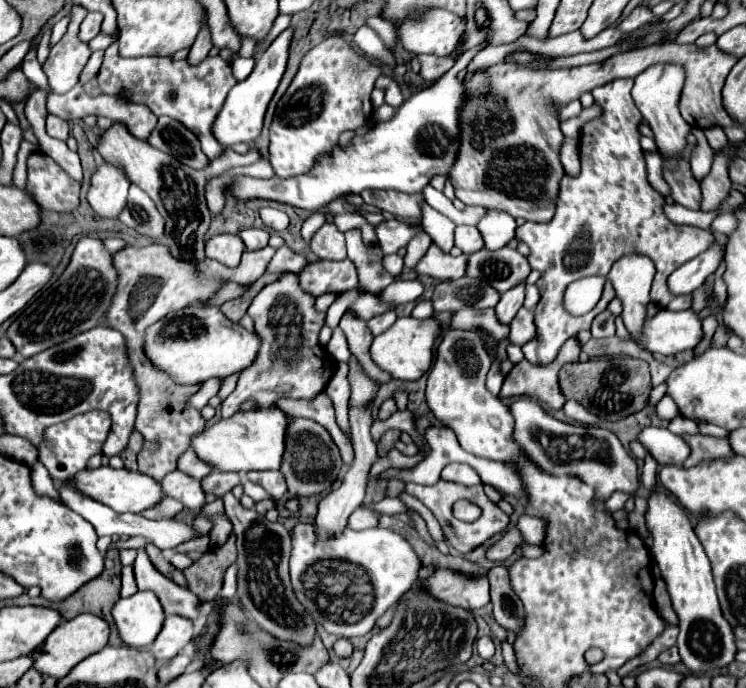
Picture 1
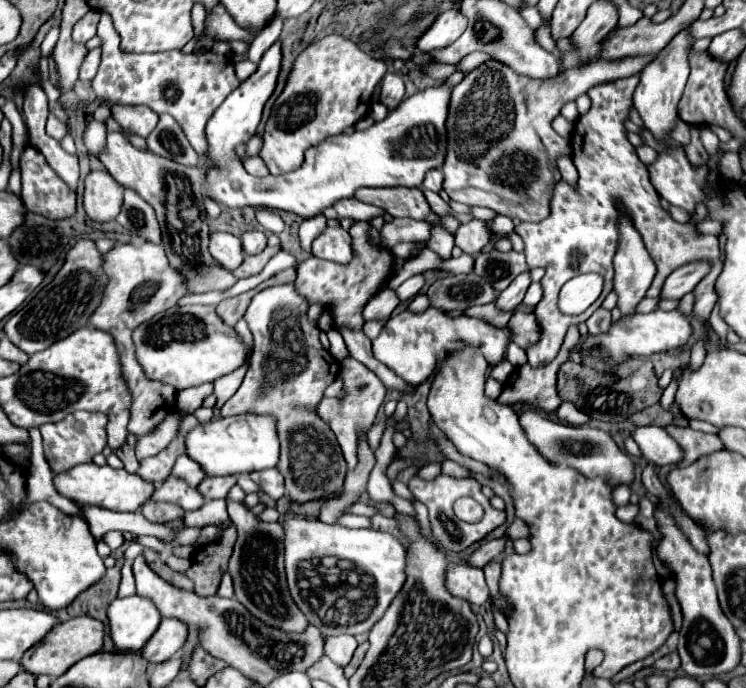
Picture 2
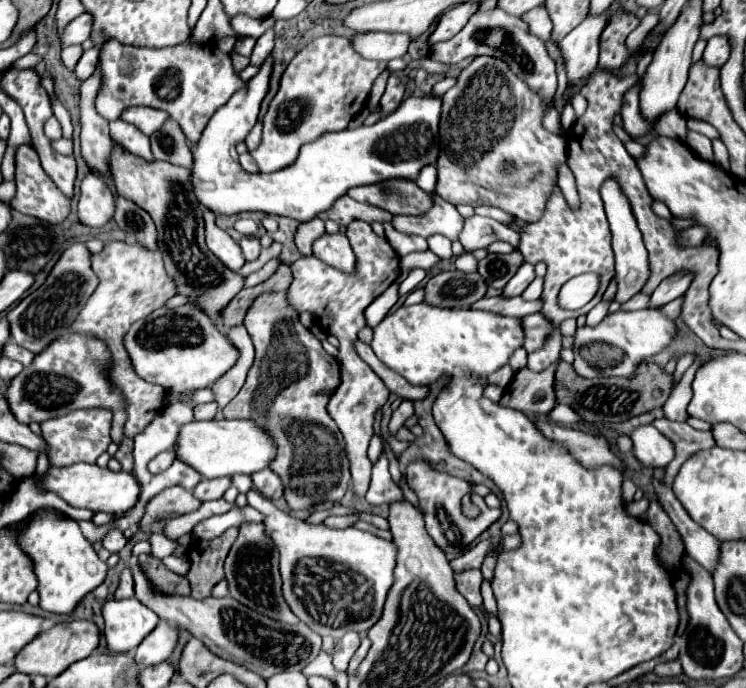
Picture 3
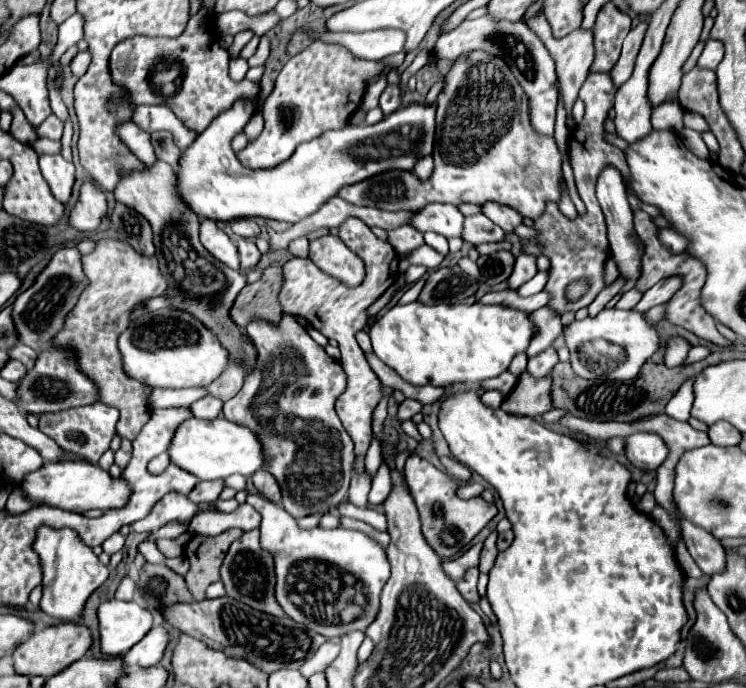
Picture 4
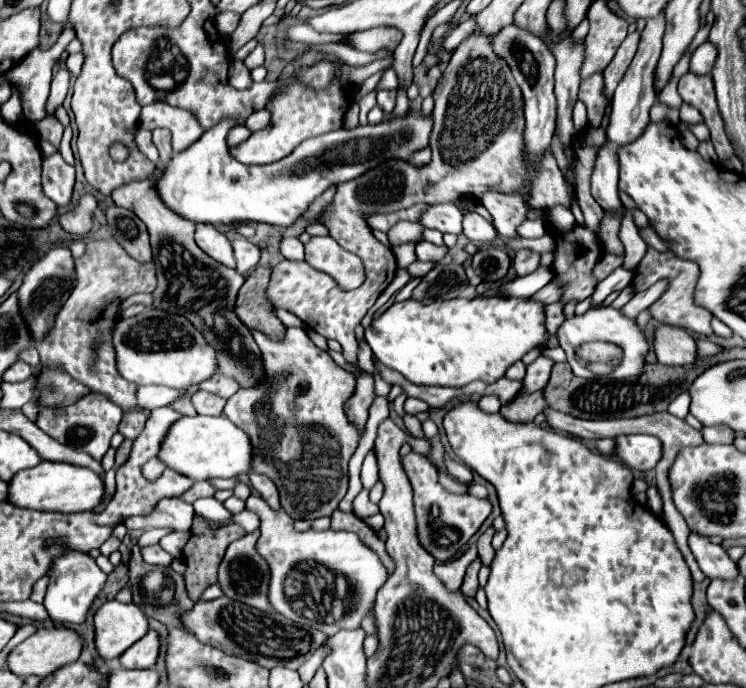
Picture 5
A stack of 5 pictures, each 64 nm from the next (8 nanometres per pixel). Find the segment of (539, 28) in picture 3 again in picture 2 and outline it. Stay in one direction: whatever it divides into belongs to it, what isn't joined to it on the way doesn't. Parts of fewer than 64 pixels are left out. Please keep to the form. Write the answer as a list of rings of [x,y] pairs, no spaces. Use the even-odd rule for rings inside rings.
[[[536,6],[525,8],[522,11],[520,11],[520,14],[522,18],[530,26],[530,28],[532,28],[532,30],[536,30],[537,28],[542,28],[542,26],[546,24],[546,20],[544,20],[544,16],[540,14]]]

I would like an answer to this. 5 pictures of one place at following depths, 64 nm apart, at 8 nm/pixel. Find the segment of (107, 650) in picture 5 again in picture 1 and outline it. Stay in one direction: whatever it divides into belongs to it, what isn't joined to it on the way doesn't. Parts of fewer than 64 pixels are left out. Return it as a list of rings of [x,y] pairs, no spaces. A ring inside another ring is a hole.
[[[138,592],[120,598],[112,608],[112,618],[120,640],[130,648],[146,650],[162,628],[164,612],[152,592]]]

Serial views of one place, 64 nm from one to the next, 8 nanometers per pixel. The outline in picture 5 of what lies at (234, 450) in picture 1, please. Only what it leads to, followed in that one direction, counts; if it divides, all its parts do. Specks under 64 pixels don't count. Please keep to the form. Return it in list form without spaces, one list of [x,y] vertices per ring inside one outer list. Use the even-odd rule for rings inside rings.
[[[194,416],[176,420],[164,440],[160,442],[160,450],[156,458],[166,466],[192,480],[208,480],[208,478],[234,478],[250,470],[252,446],[248,444],[248,436],[232,424],[226,416]]]

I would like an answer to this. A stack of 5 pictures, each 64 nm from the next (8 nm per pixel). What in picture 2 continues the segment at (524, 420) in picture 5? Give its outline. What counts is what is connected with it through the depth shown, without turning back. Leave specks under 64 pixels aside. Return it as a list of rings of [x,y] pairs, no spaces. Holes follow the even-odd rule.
[[[572,324],[572,326],[568,328],[568,332],[566,332],[566,338],[564,338],[564,344],[562,344],[562,350],[558,352],[558,356],[556,356],[550,364],[540,366],[540,368],[532,368],[530,364],[524,364],[524,366],[516,368],[516,370],[512,372],[512,376],[508,378],[508,382],[506,382],[506,386],[504,386],[498,402],[500,402],[500,404],[506,404],[506,406],[516,406],[516,408],[518,408],[518,406],[532,406],[534,410],[554,412],[554,410],[560,406],[560,402],[562,402],[562,400],[558,398],[558,394],[556,394],[556,372],[558,372],[560,364],[568,360],[568,354],[570,354],[570,350],[578,344],[578,340],[580,340],[578,326]]]

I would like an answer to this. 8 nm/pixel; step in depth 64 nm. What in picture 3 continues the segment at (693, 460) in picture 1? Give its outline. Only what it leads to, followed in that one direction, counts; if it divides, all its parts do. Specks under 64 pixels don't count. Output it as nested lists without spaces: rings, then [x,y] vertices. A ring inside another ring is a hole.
[[[660,418],[660,420],[654,420],[652,426],[658,428],[674,444],[674,450],[676,450],[674,460],[664,468],[662,484],[668,486],[668,488],[672,486],[678,468],[684,464],[684,460],[688,456],[692,456],[698,450],[706,450],[706,448],[712,448],[714,446],[714,440],[712,440],[712,434],[710,432],[694,430],[686,422],[672,422],[668,418]]]

